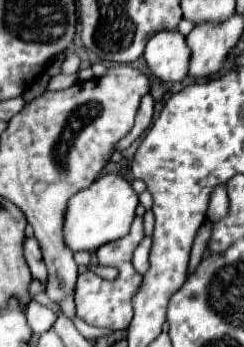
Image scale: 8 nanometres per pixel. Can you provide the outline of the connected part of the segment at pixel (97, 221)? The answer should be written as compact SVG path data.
M109 173L93 181L91 187L79 191L73 195L73 199L67 203L65 219L63 219L63 239L67 241L67 247L77 251L95 253L101 245L111 243L127 235L133 219L135 219L135 207L139 205L139 199L127 179L123 179L117 173Z

